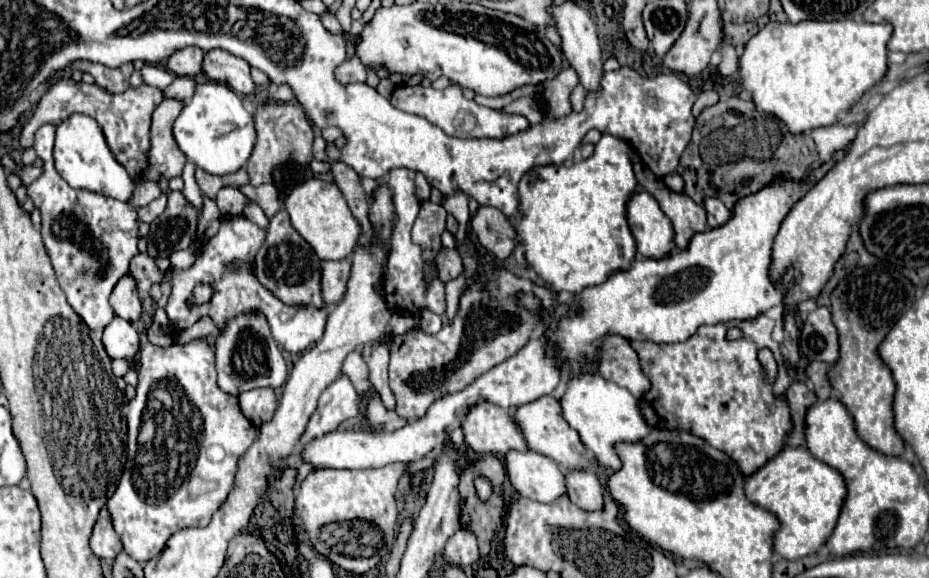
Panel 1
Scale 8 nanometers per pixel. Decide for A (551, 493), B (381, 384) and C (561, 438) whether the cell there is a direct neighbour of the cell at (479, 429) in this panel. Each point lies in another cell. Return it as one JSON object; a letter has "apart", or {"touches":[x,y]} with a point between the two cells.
{"A":{"touches":[516,449]},"B":"apart","C":{"touches":[518,429]}}

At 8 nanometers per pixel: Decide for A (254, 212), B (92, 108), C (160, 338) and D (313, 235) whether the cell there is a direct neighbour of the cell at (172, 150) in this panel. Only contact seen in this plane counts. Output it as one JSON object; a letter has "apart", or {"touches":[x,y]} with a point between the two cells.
{"A":"apart","B":{"touches":[150,136]},"C":"apart","D":"apart"}

